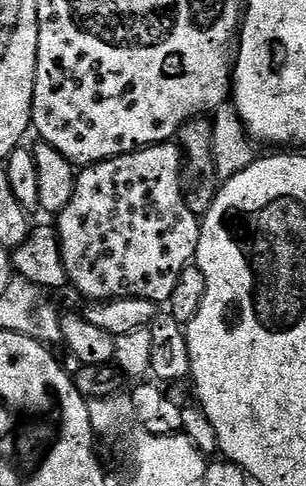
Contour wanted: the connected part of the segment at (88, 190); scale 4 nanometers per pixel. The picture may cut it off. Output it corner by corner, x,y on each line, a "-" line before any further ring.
177,144
149,145
146,149
138,149
134,153
125,153
95,165
87,165
75,176
72,197
68,199
68,205
56,215
56,232
67,282
72,286
72,289
74,285
75,291
80,296
87,297
87,302
105,303
121,297
135,297
136,299
148,299
155,303
163,303
162,301
168,300
177,291
178,280
181,279
186,264
189,261
191,264
198,256
198,240
202,230
199,214
194,212
187,194
182,192
182,162
182,151

